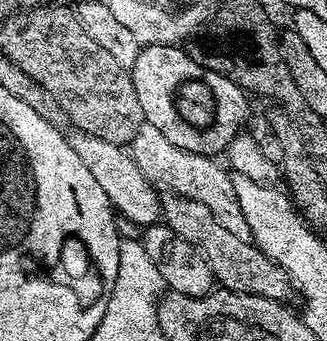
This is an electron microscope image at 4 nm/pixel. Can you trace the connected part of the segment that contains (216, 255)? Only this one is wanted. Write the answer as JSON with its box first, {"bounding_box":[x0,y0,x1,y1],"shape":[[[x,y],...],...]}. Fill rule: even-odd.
{"bounding_box":[160,193,294,303],"shape":[[[165,193],[160,199],[160,212],[163,225],[168,226],[182,240],[190,240],[202,256],[206,256],[206,264],[210,264],[213,279],[223,289],[242,292],[250,296],[266,296],[275,302],[287,303],[288,297],[294,294],[294,283],[287,272],[267,258],[259,247],[249,239],[234,236],[230,228],[222,228],[214,216],[210,216],[210,208],[206,204],[198,204],[198,200],[182,198],[179,194]]]}

